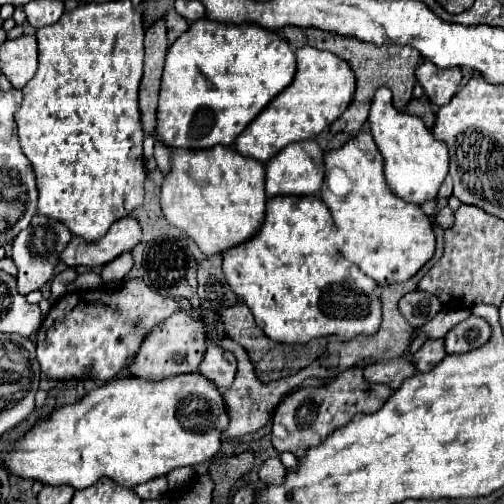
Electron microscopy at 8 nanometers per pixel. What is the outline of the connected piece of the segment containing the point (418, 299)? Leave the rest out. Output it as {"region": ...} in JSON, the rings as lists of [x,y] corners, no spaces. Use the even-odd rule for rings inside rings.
{"region":[[[407,293],[399,301],[399,311],[407,319],[411,327],[421,327],[427,321],[431,321],[439,313],[439,303],[435,295],[429,293]]]}

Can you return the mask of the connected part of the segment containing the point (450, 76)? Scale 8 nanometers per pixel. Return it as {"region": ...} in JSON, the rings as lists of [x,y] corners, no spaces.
{"region":[[[427,59],[419,63],[417,81],[425,89],[425,95],[431,99],[431,103],[443,107],[451,101],[451,97],[457,93],[461,85],[461,71],[459,69],[441,69]]]}

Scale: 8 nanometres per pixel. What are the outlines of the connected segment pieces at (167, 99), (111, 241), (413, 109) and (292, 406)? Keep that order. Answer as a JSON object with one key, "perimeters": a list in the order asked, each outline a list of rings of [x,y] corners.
{"perimeters":[[[[199,19],[181,33],[167,49],[159,109],[157,109],[157,139],[167,147],[207,149],[213,145],[231,145],[237,135],[265,109],[265,105],[279,95],[295,77],[295,53],[285,37],[275,31],[267,31],[257,23],[219,23],[211,19]]],[[[125,217],[113,223],[113,227],[97,243],[85,243],[83,239],[73,237],[65,247],[65,253],[61,253],[61,261],[69,267],[101,267],[121,253],[133,251],[135,245],[141,243],[141,235],[143,231],[139,221],[135,217]]],[[[425,97],[413,99],[413,101],[405,107],[405,111],[411,113],[411,115],[421,117],[421,121],[423,121],[429,129],[435,125],[435,109],[433,109],[433,105],[429,103],[429,99],[425,99]]],[[[353,367],[343,371],[337,379],[333,379],[329,385],[315,387],[315,389],[299,389],[291,395],[287,395],[275,409],[273,415],[273,447],[277,453],[291,451],[297,459],[305,457],[305,451],[309,447],[321,445],[327,435],[335,429],[345,427],[355,415],[371,415],[379,411],[385,401],[393,395],[393,391],[385,385],[369,383],[363,377],[363,369]]]]}

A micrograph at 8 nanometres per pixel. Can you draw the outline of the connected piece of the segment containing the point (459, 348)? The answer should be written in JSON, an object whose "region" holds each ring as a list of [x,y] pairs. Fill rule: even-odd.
{"region":[[[471,315],[469,319],[455,325],[445,335],[445,351],[447,353],[467,353],[485,345],[491,339],[491,327],[485,319]]]}

